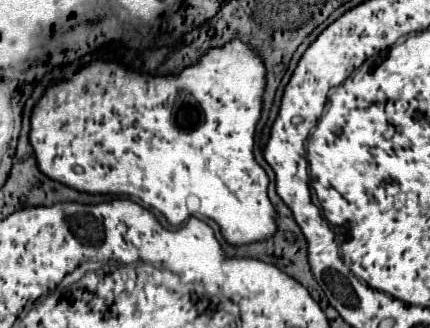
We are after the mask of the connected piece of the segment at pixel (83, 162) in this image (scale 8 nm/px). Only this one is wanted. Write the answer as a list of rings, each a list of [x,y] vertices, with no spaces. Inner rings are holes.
[[[232,38],[230,42],[206,50],[192,66],[182,70],[180,74],[168,74],[168,76],[150,76],[150,74],[140,74],[134,70],[128,70],[120,62],[112,60],[94,60],[88,66],[80,68],[76,74],[72,74],[68,80],[62,80],[58,84],[52,84],[46,88],[44,96],[34,104],[32,108],[32,120],[30,120],[30,144],[32,150],[36,152],[36,162],[38,168],[42,170],[44,176],[72,188],[78,192],[86,194],[116,194],[116,196],[132,196],[144,202],[144,206],[154,208],[164,214],[164,218],[172,224],[178,226],[184,220],[188,220],[192,214],[202,214],[210,220],[214,220],[220,226],[220,232],[224,240],[232,246],[244,246],[252,242],[262,242],[268,240],[276,234],[278,224],[276,224],[276,208],[268,198],[268,174],[264,168],[256,162],[254,158],[254,132],[256,124],[262,114],[262,98],[266,92],[266,66],[264,60],[260,58],[260,52],[252,44],[244,44],[242,38]],[[196,72],[204,72],[204,82],[198,86],[196,82]]]

